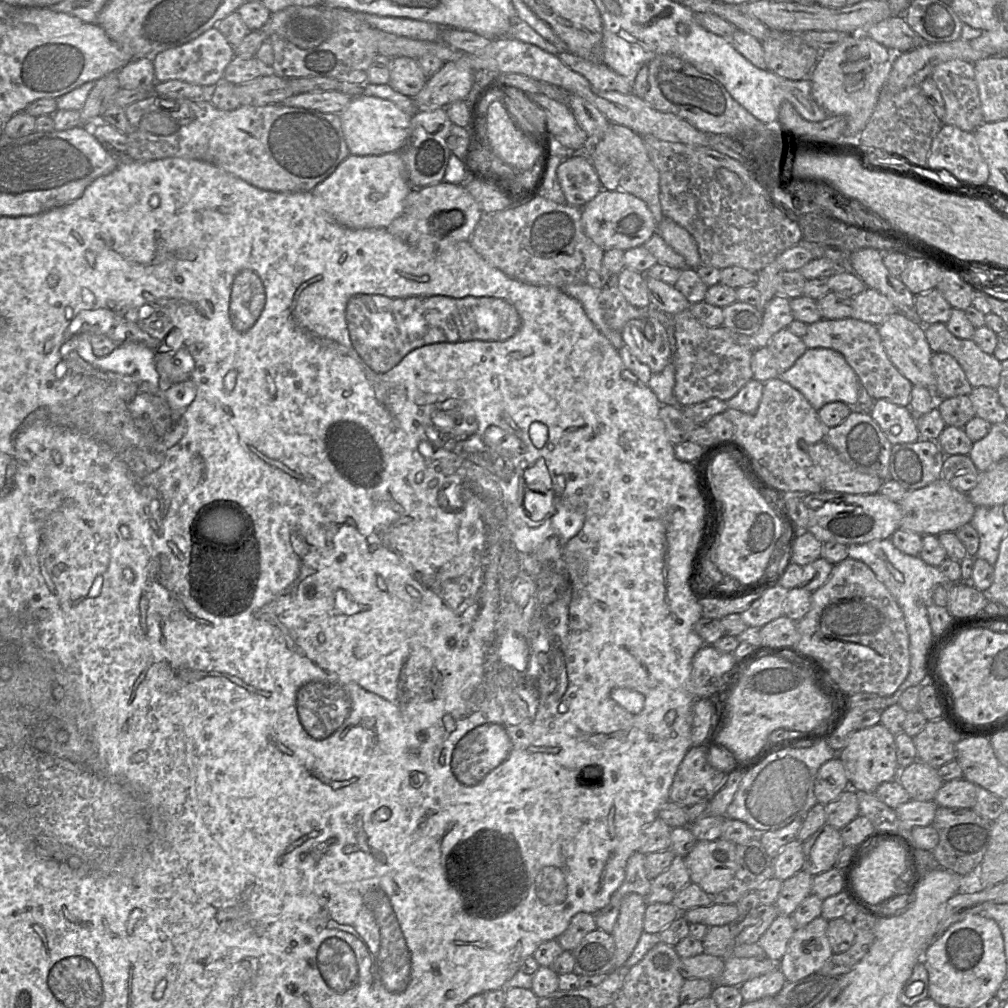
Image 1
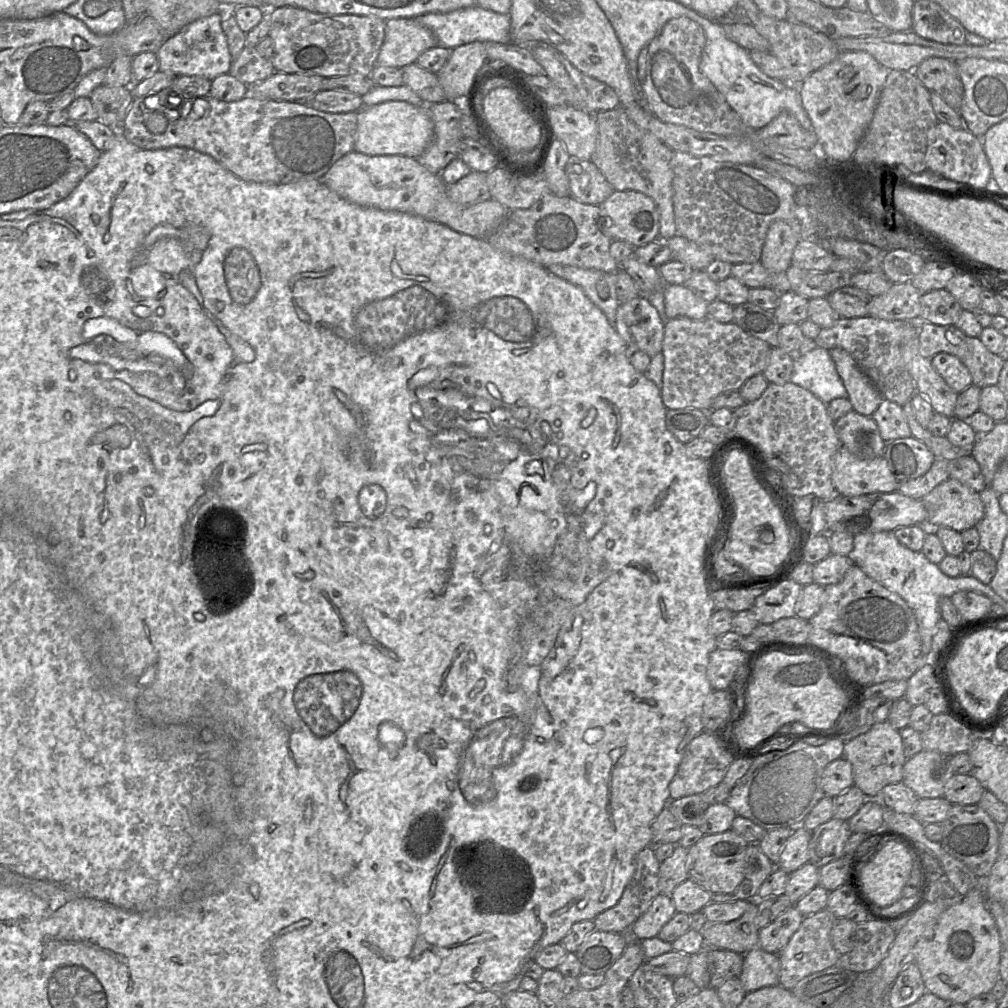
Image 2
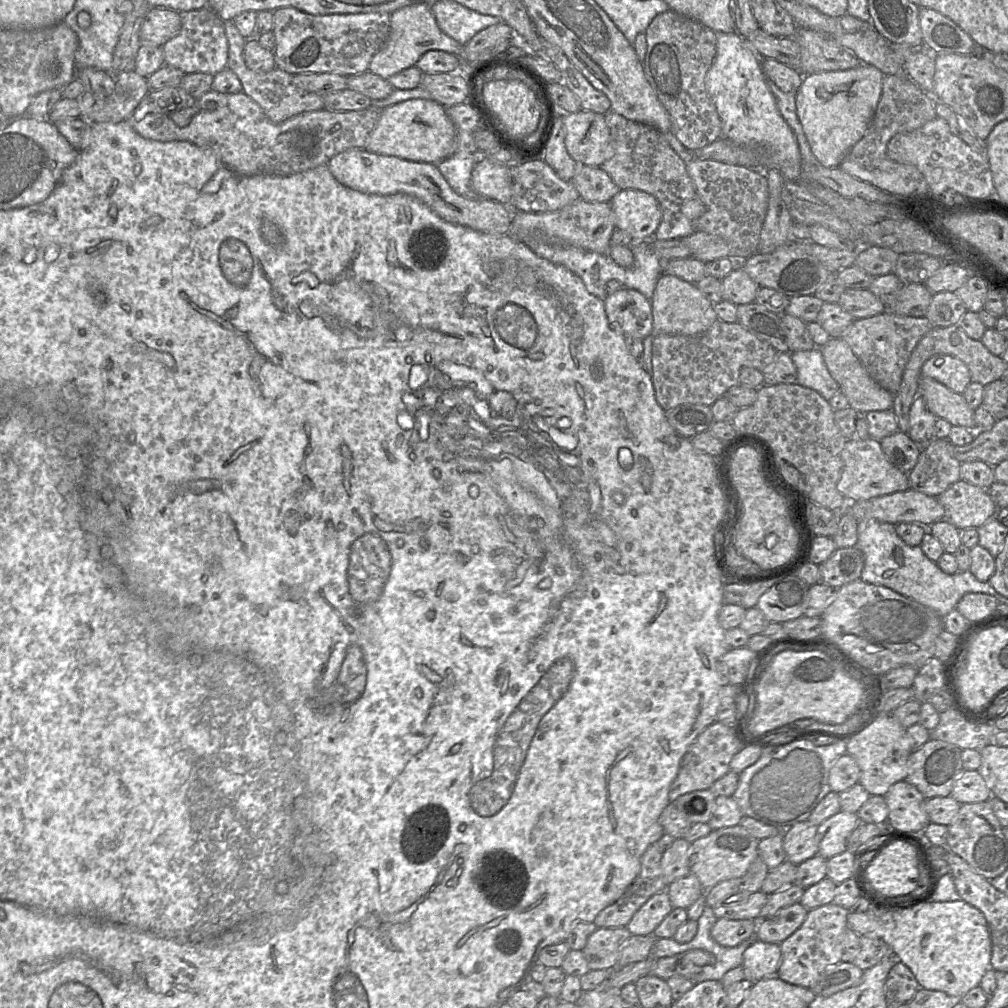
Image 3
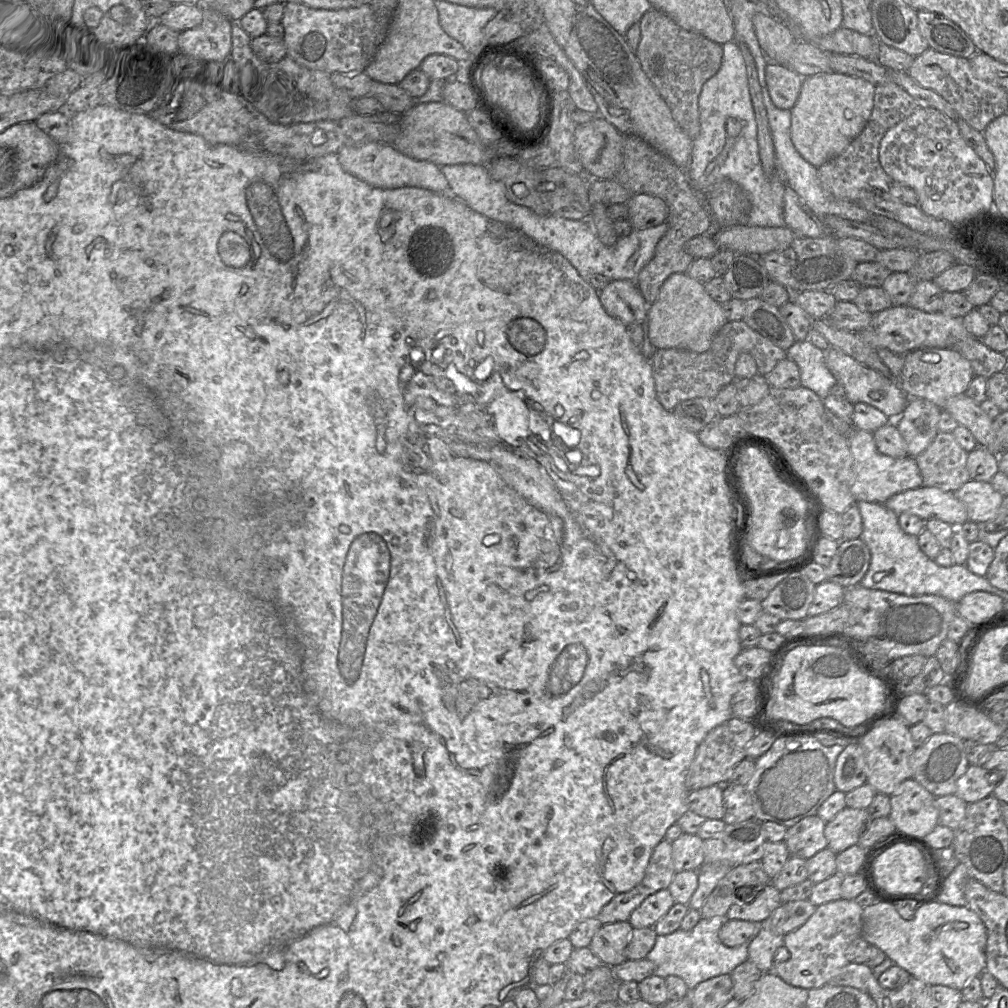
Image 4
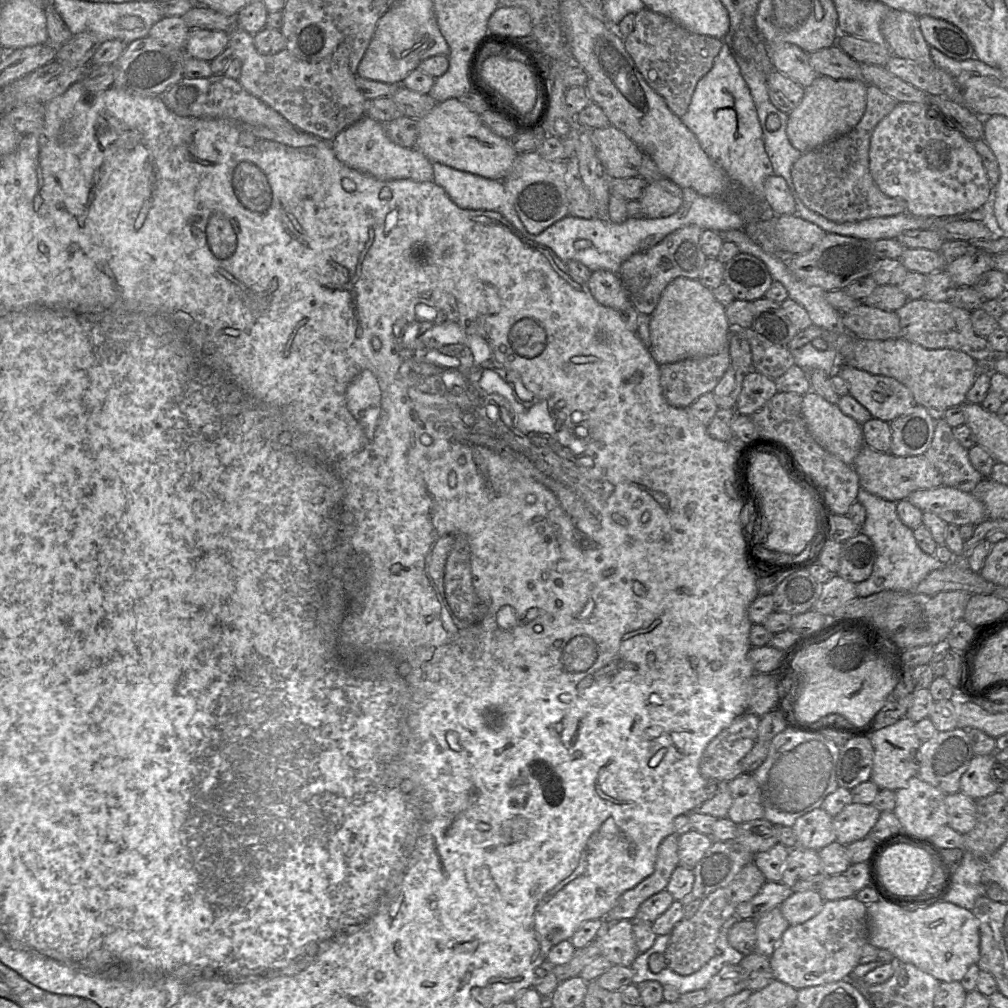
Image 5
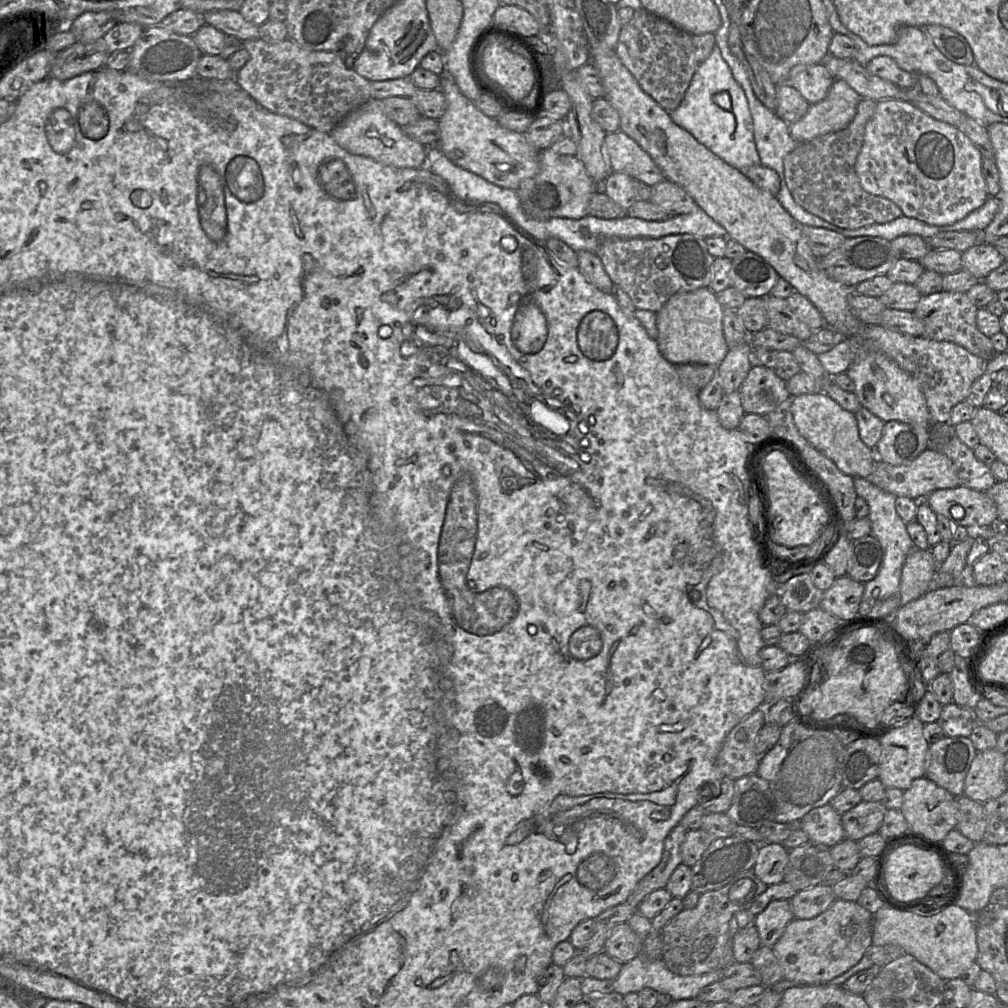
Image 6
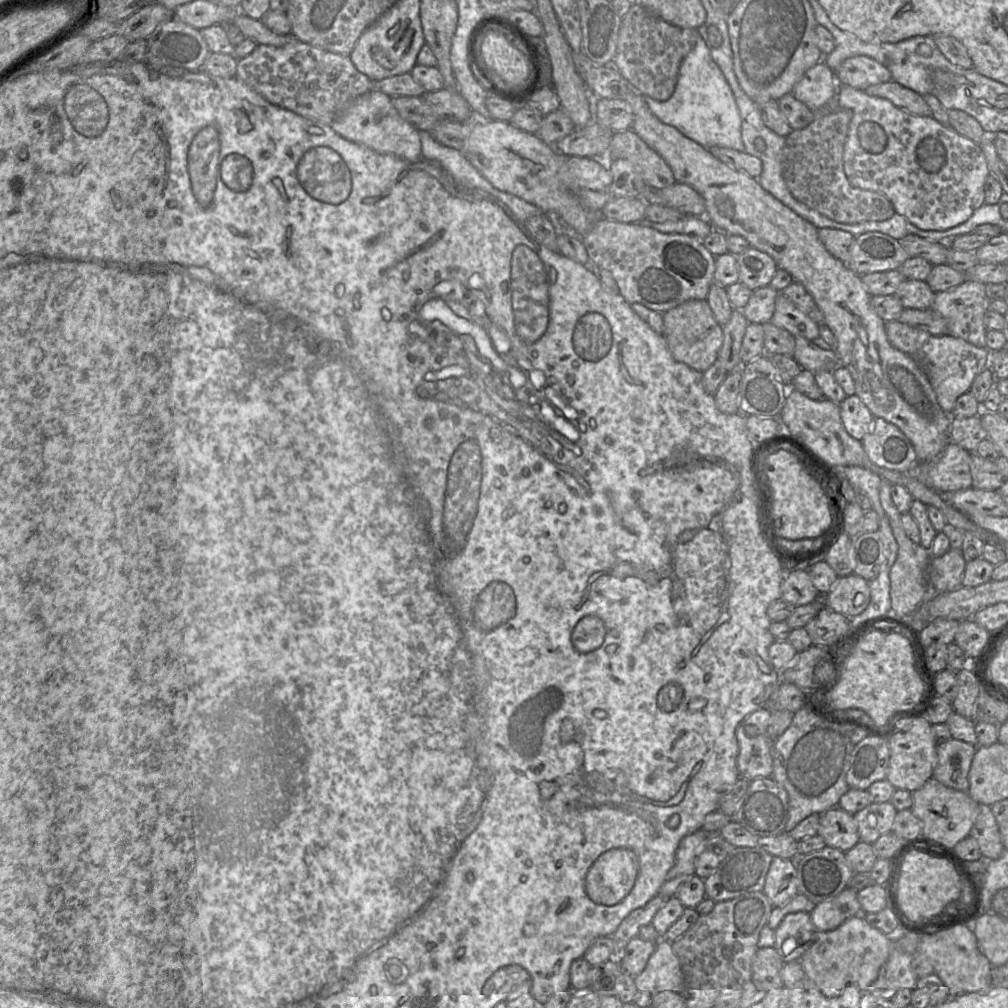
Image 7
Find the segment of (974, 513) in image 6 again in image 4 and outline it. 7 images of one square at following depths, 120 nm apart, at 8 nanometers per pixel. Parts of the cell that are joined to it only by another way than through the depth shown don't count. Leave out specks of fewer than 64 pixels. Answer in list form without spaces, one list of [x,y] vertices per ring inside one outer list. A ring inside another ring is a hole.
[[[921,486],[890,497],[884,505],[896,514],[915,514],[923,520],[939,519],[953,527],[968,520],[967,509],[953,492]]]

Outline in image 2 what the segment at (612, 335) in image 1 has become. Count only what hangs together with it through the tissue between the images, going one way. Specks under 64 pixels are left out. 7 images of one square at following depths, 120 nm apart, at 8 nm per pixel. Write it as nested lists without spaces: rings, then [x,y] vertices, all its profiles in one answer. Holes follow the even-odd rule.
[[[561,264],[549,265],[547,269],[580,287],[586,296],[602,310],[609,323],[612,326],[615,324],[617,309],[620,305],[616,294],[618,269],[613,272],[604,272]]]

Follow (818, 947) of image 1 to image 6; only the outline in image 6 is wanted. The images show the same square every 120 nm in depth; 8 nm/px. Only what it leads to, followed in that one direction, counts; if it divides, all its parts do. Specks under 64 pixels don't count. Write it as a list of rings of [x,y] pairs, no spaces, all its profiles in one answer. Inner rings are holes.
[[[836,899],[829,908],[812,919],[794,918],[773,950],[783,978],[801,984],[821,985],[852,968],[872,944],[873,914],[857,901]]]

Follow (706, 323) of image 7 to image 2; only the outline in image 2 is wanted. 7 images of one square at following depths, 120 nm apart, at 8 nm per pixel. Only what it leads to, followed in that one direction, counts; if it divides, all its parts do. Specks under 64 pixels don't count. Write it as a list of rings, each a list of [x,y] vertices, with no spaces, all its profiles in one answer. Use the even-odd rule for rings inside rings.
[[[664,284],[666,319],[686,317],[702,320],[708,316],[708,304],[684,285]]]

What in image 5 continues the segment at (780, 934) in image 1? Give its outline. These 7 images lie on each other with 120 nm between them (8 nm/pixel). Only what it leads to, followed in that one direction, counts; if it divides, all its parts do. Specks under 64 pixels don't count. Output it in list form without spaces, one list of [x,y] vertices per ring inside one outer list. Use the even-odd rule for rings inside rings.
[[[792,892],[780,905],[780,910],[790,925],[797,925],[816,916],[822,910],[824,903],[818,892]]]

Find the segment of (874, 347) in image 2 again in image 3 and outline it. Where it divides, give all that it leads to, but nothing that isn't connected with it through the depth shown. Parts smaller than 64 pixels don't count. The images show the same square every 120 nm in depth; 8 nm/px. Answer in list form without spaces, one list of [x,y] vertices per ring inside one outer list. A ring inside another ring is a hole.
[[[885,310],[871,317],[854,320],[840,338],[850,346],[868,374],[884,389],[895,394],[912,351],[933,327],[926,316],[911,317]]]

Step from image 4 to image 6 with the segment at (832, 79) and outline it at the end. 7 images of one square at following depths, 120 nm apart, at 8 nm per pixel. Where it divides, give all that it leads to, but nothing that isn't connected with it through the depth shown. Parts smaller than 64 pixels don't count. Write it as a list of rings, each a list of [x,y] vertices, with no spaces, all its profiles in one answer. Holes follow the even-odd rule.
[[[835,79],[822,101],[810,105],[801,119],[789,124],[791,138],[801,143],[846,128],[861,99],[845,81]]]

